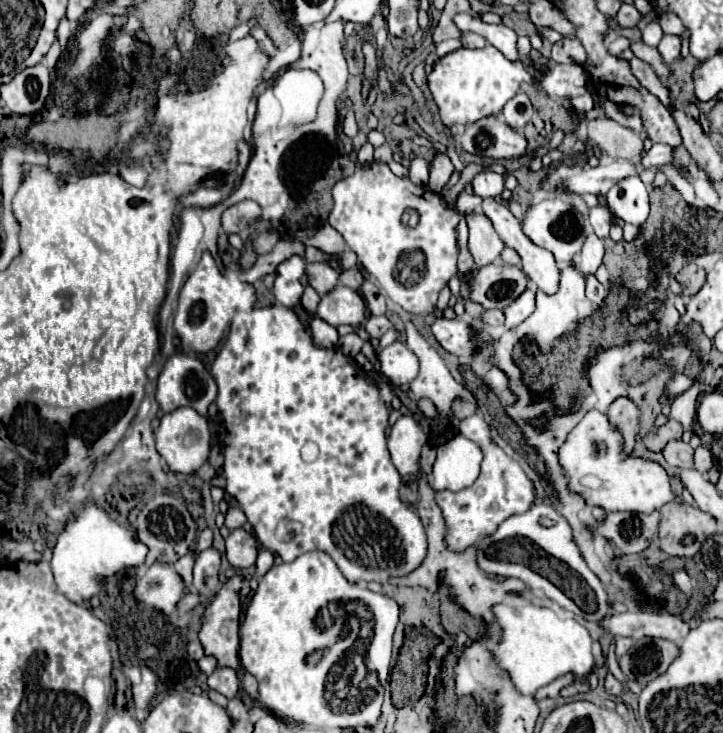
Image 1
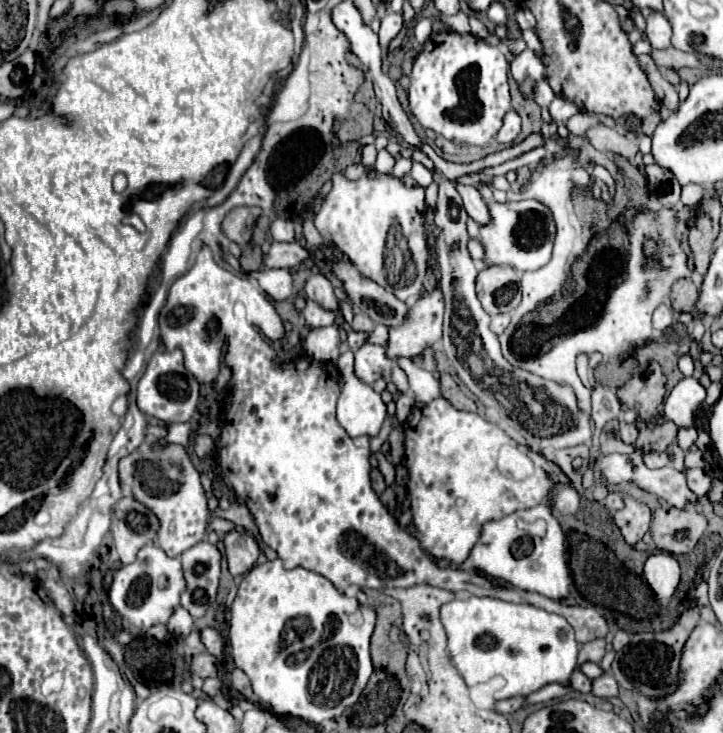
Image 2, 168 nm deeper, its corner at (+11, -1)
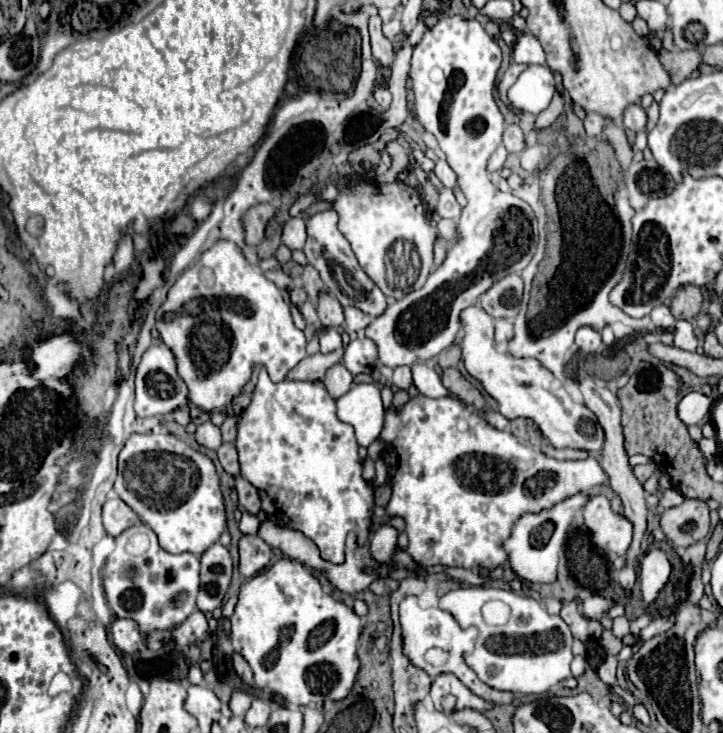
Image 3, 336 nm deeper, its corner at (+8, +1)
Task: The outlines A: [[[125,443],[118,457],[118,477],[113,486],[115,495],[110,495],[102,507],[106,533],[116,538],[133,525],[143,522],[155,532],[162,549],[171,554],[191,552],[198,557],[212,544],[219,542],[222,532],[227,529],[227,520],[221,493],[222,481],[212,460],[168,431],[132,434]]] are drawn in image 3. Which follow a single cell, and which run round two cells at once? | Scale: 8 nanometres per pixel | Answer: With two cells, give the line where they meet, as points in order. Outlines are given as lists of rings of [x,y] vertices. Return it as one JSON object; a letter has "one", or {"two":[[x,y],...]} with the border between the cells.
{"A":{"two":[[114,495],[118,496],[142,521]]}}

